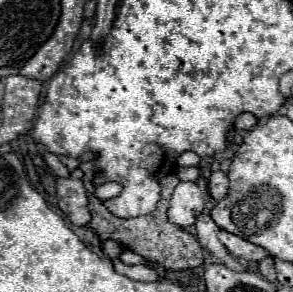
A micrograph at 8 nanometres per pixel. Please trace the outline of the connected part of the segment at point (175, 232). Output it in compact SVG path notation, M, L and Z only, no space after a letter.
M86 162L86 164L80 164L80 170L84 172L82 176L82 182L86 186L86 192L88 192L88 206L90 206L90 214L92 214L92 220L86 224L88 228L92 228L100 242L106 242L106 240L114 240L118 244L122 244L124 248L130 248L130 250L138 250L140 256L150 262L150 264L160 264L164 266L166 270L192 270L196 266L202 266L204 262L204 254L202 254L202 248L198 246L198 240L194 236L190 236L186 230L174 226L168 222L166 218L166 210L168 210L168 200L170 200L170 194L174 190L174 186L180 182L176 174L170 174L166 176L160 184L162 184L162 200L158 202L156 210L148 216L138 216L138 218L128 218L128 220L122 220L122 218L116 218L112 216L102 200L94 198L94 186L92 186L92 176L94 176L94 164L92 162Z

